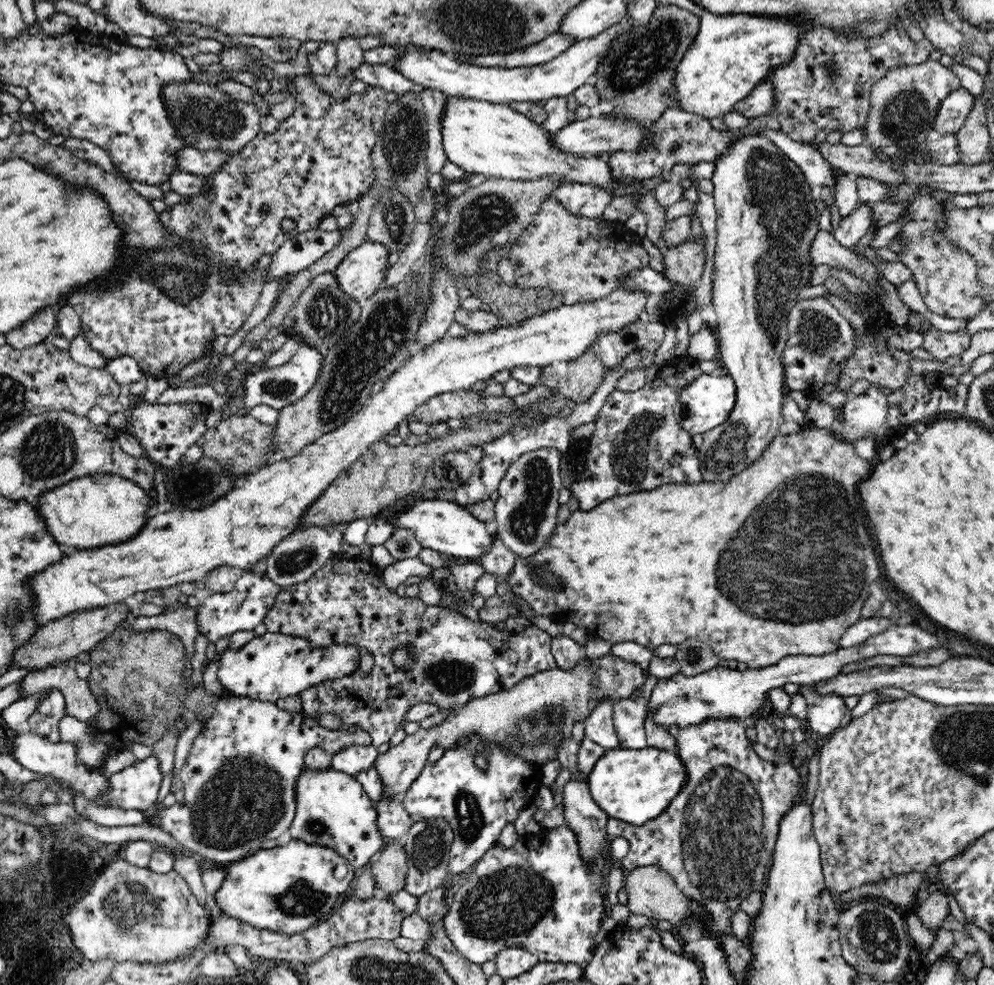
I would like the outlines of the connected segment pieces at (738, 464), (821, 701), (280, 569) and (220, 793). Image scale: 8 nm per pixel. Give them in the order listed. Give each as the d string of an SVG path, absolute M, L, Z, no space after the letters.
M760 134L750 135L748 138L742 138L738 140L736 144L732 144L728 148L728 152L714 161L715 170L712 174L713 197L715 200L715 208L717 210L717 236L716 247L714 255L714 271L716 278L713 281L712 290L712 303L718 316L718 326L715 329L717 340L719 343L720 361L724 362L721 367L729 372L730 376L734 379L737 388L737 402L734 405L734 410L730 412L729 419L717 428L703 434L703 443L697 448L699 452L698 457L701 463L701 475L704 481L727 481L733 476L736 476L739 472L742 472L745 468L748 468L754 460L758 460L758 457L762 456L763 452L766 452L767 446L774 436L779 434L780 424L782 424L782 397L788 389L785 384L785 372L782 362L780 362L780 354L786 348L786 342L788 341L787 330L787 318L790 310L795 306L794 302L802 288L810 286L810 276L813 276L813 257L812 257L812 242L816 240L818 236L818 218L814 216L820 216L820 211L816 208L816 189L804 180L803 172L799 166L796 166L792 160L790 160L768 137Z
M809 684L799 685L799 693L807 702L808 724L821 735L832 734L840 729L849 717L844 697L837 694L818 694Z
M345 524L332 526L308 526L296 530L288 538L281 540L272 550L272 555L266 558L265 575L274 580L278 586L290 585L308 580L318 569L339 553L342 544L342 532Z
M227 694L218 700L216 708L211 715L210 720L203 724L202 731L194 739L192 748L189 750L189 756L181 770L182 789L185 790L185 796L182 796L182 803L176 802L174 806L166 808L160 807L160 816L158 816L158 824L164 832L168 832L176 841L176 843L182 845L188 851L194 852L197 856L209 859L216 862L230 862L237 863L244 860L249 856L252 856L255 852L258 852L262 848L262 842L264 840L277 840L284 832L290 830L290 826L294 820L294 813L297 811L297 788L298 778L301 778L302 772L305 768L305 758L308 756L308 752L314 747L322 747L322 750L326 751L328 755L334 756L335 752L338 752L342 747L347 747L351 744L368 746L372 744L373 737L362 729L349 729L349 730L328 730L324 727L320 727L315 720L312 720L310 716L304 716L301 711L288 712L286 709L277 707L276 703L270 701L252 700L248 697L238 696L234 694Z

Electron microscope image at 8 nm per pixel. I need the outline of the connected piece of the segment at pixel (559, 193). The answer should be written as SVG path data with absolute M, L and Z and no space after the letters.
M582 183L561 184L553 194L570 213L586 217L601 217L615 195Z

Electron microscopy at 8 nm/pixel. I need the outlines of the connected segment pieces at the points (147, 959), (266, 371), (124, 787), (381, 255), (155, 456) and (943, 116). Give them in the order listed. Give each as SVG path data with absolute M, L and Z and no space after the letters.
M121 857L104 867L92 888L90 894L76 902L67 914L60 916L60 922L69 930L71 943L80 950L84 959L112 959L116 963L150 963L158 966L188 958L210 940L212 922L190 891L189 884L174 869L158 874L147 866L134 866Z
M304 344L282 366L272 368L259 366L258 368L247 370L247 373L243 376L243 397L246 406L254 408L258 405L266 405L279 411L284 407L288 407L289 404L298 402L314 387L324 364L325 358L323 354L314 346Z
M156 753L146 760L137 760L132 766L124 768L111 777L111 790L105 799L105 804L109 804L108 807L119 807L123 810L147 811L157 802L163 778L161 760Z
M368 240L351 250L333 272L346 295L363 304L386 280L392 251Z
M141 401L133 403L127 412L129 425L134 429L137 441L141 444L145 455L157 466L174 468L176 463L184 456L189 446L206 432L206 418L210 410L196 402L180 402L158 404L158 401L148 403Z
M964 87L952 91L940 104L937 112L936 133L954 134L962 128L972 110L975 97Z

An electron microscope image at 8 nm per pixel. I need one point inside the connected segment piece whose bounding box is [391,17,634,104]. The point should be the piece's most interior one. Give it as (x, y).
(431, 69)

